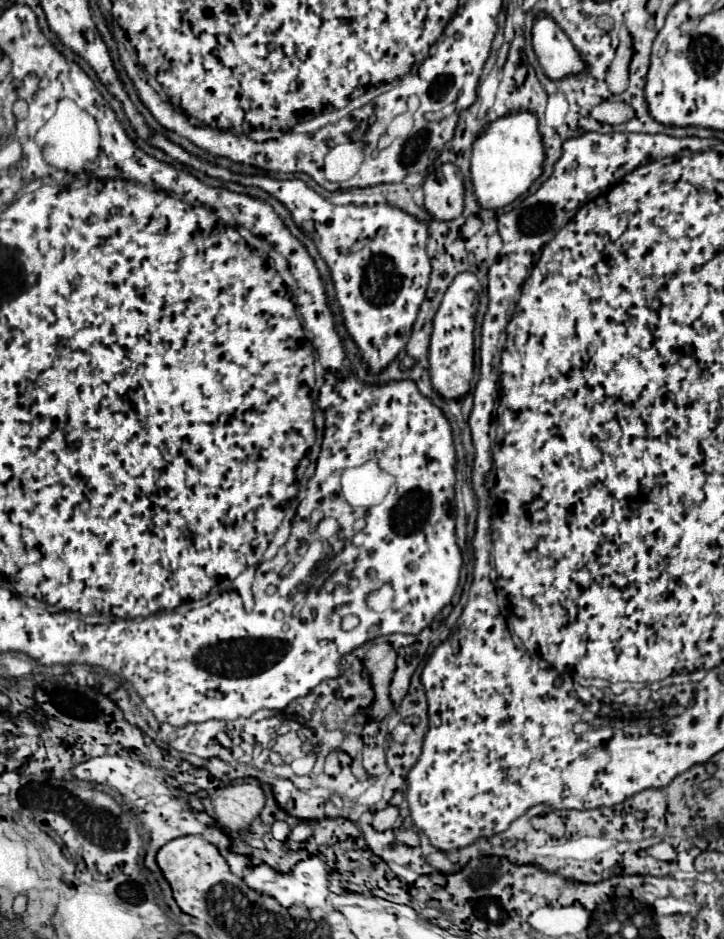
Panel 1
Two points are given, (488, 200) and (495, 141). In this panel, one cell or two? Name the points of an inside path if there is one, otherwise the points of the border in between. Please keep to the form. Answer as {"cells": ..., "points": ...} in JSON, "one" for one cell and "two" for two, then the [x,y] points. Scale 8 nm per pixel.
{"cells":"one","points":[[493,190]]}

